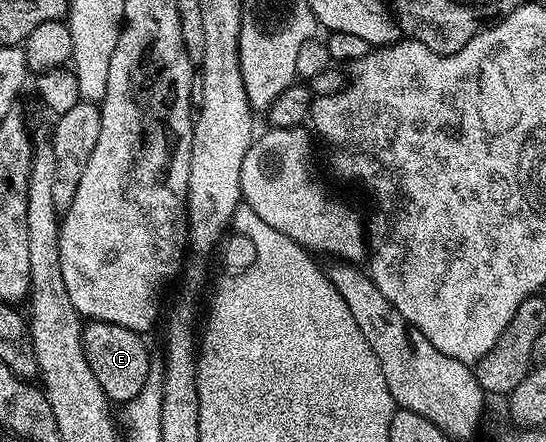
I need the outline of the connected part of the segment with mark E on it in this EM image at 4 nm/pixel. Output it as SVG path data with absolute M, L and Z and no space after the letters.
M89 321L82 328L81 342L87 355L87 363L91 363L91 371L95 371L95 379L99 379L99 387L103 387L110 402L126 403L142 390L151 360L151 353L144 341L142 334L127 327L119 327L119 323Z

